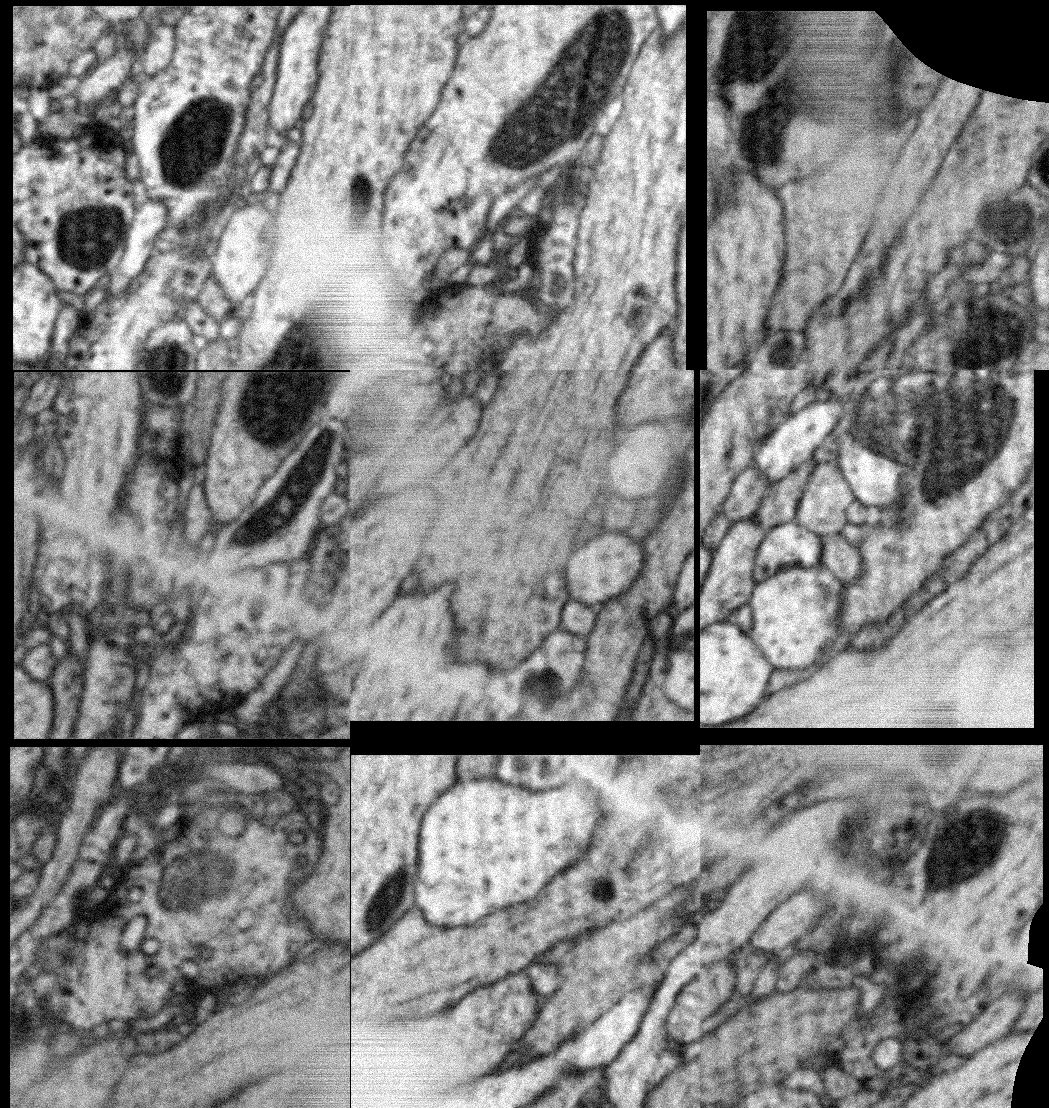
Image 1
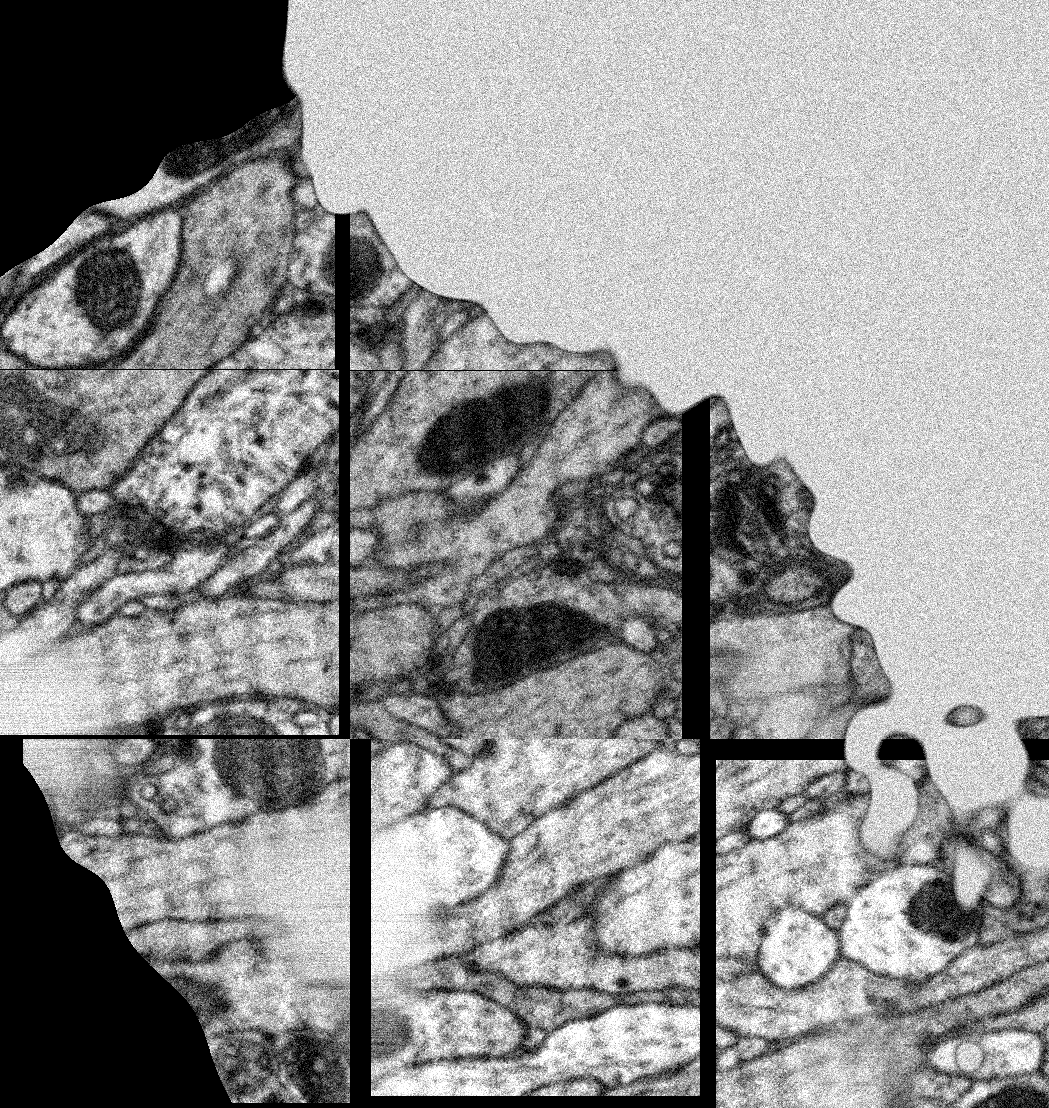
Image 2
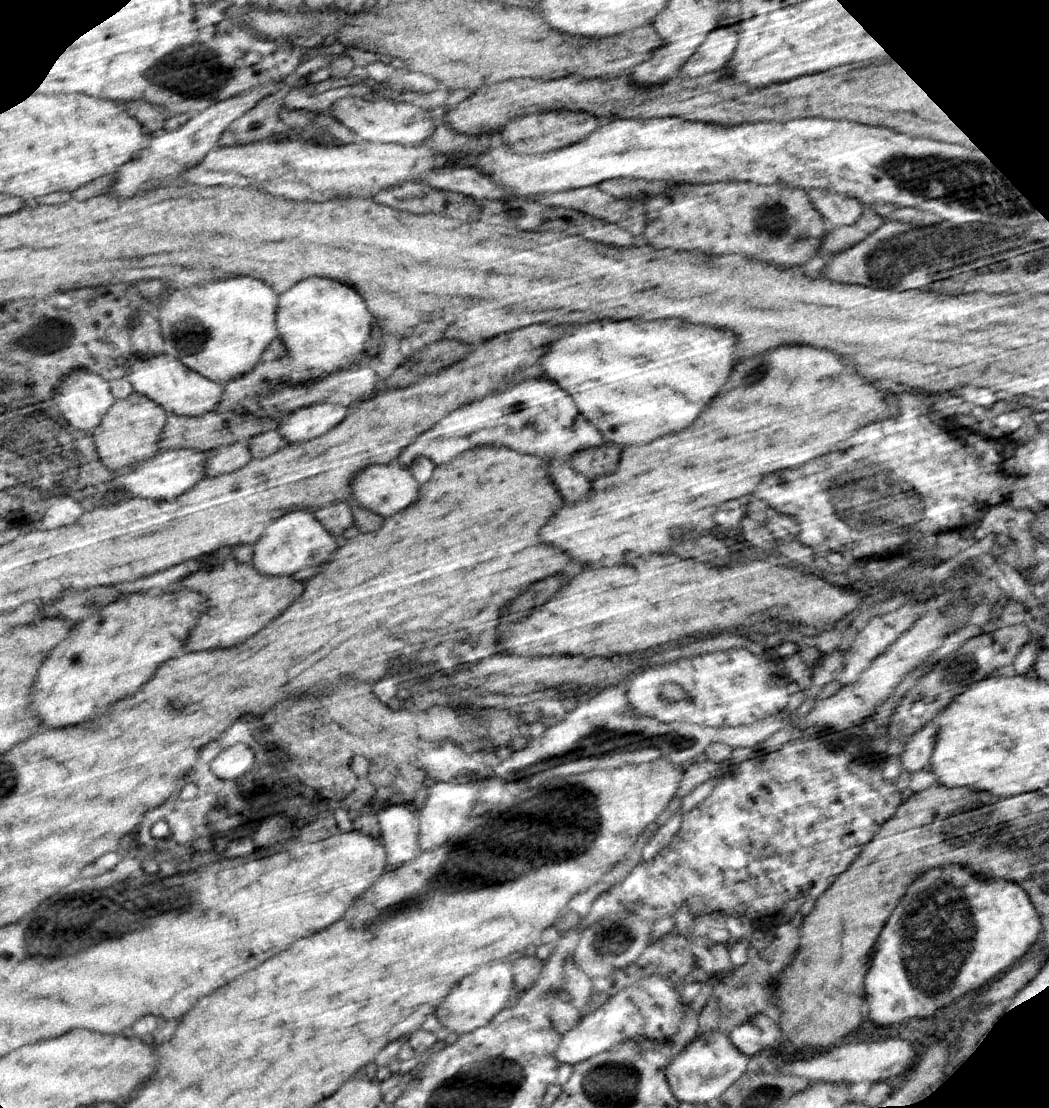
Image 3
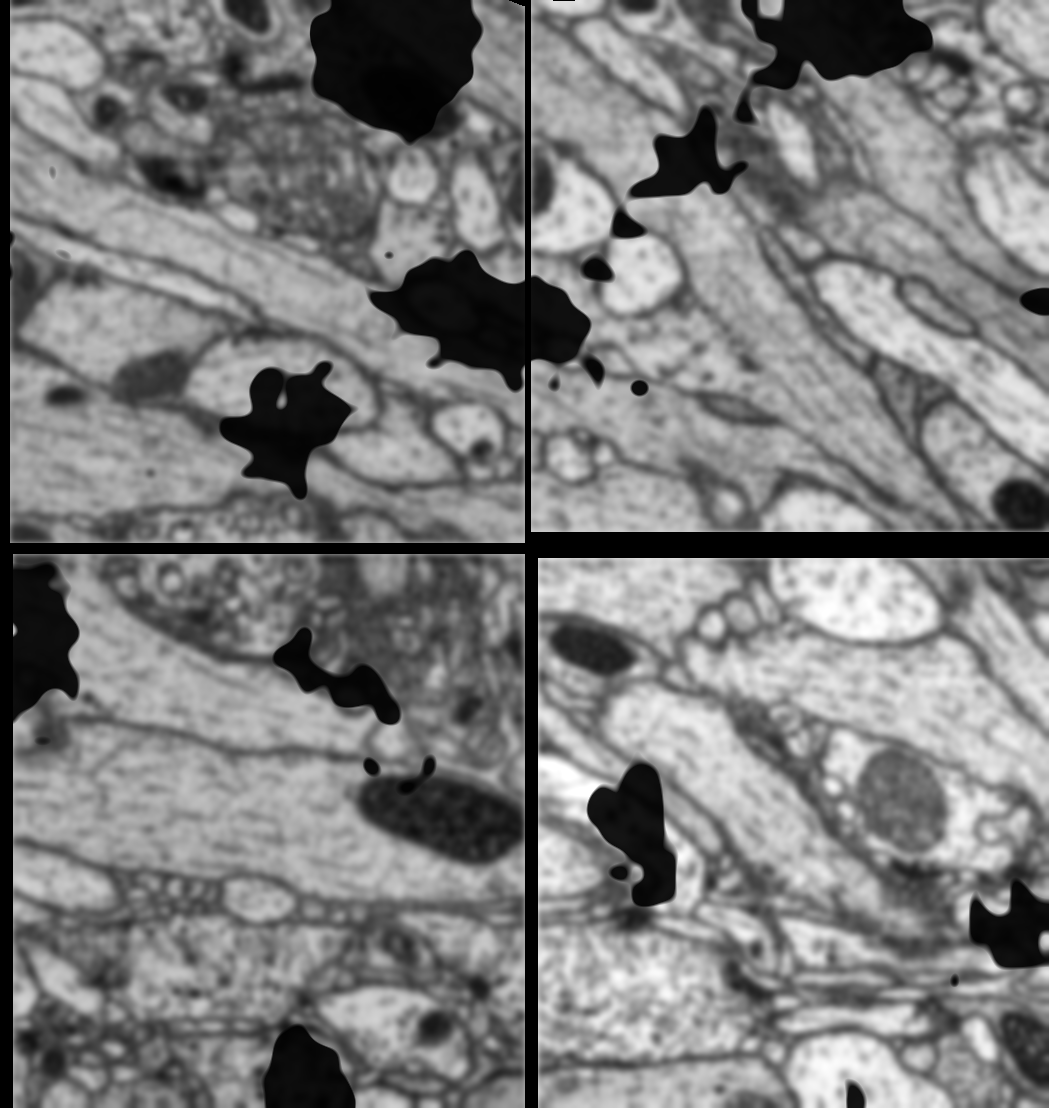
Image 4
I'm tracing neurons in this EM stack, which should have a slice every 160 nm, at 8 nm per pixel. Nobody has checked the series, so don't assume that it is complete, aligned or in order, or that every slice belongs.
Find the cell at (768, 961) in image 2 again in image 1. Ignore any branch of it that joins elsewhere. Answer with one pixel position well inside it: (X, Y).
(712, 677)

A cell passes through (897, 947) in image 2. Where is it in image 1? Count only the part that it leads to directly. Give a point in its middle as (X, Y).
(792, 613)

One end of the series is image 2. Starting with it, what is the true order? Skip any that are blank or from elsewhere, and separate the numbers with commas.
2, 4, 3, 1

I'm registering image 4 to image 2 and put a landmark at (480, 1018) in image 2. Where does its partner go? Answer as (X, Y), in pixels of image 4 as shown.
(943, 429)

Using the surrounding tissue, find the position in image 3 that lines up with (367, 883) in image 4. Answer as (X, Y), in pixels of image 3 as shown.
(531, 926)

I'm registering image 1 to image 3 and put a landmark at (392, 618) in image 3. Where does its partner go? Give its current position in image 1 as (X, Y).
(510, 472)

